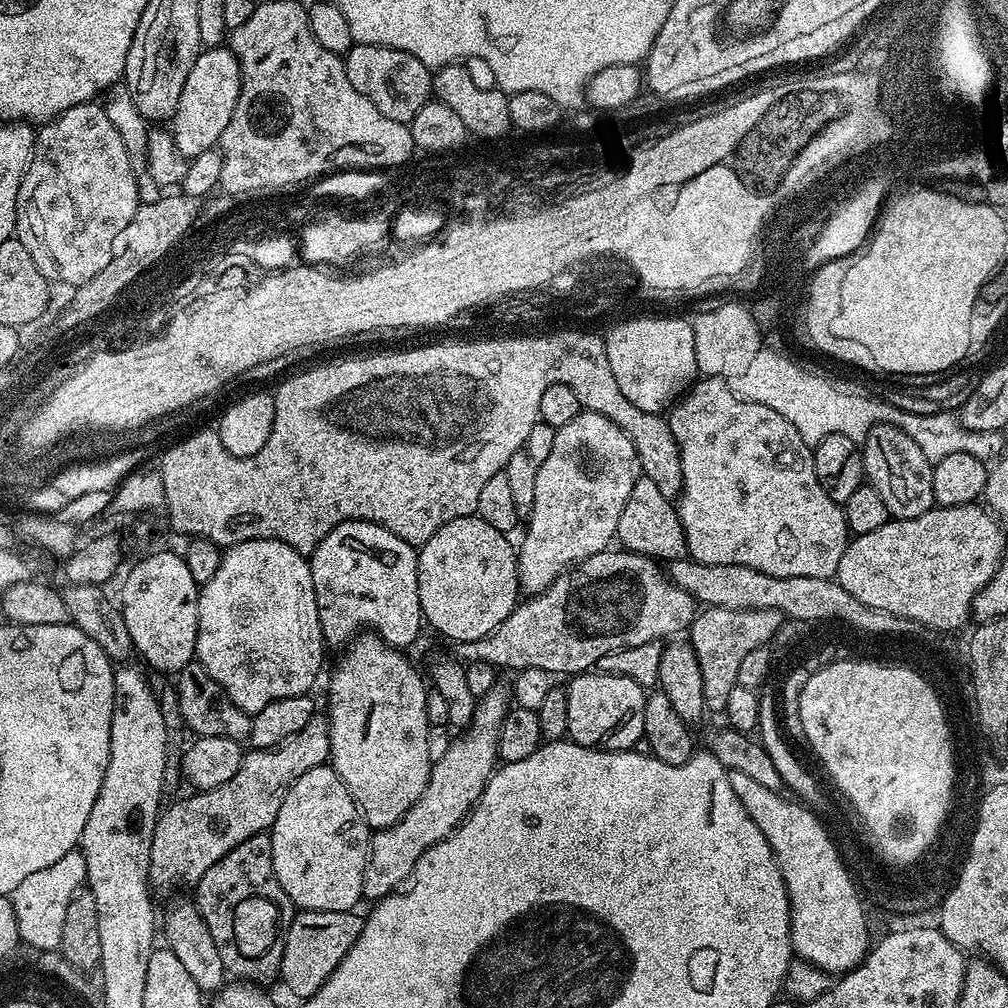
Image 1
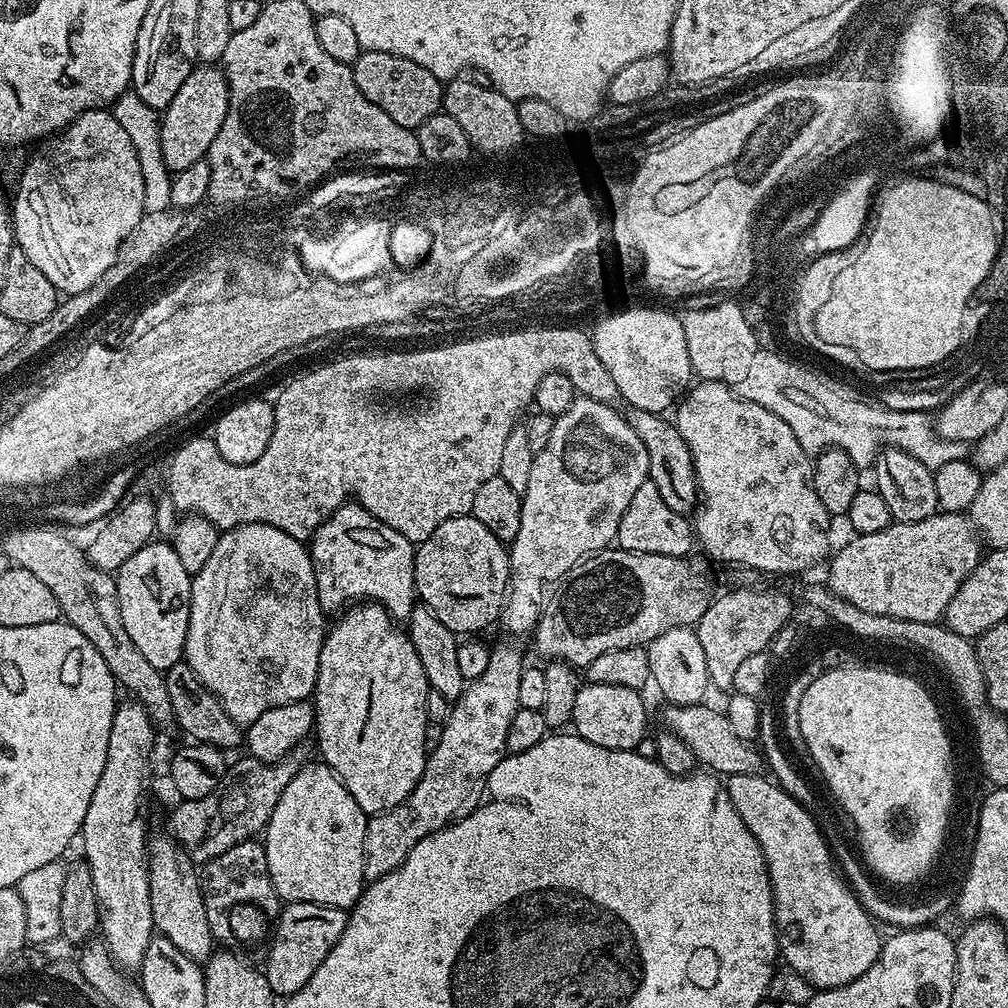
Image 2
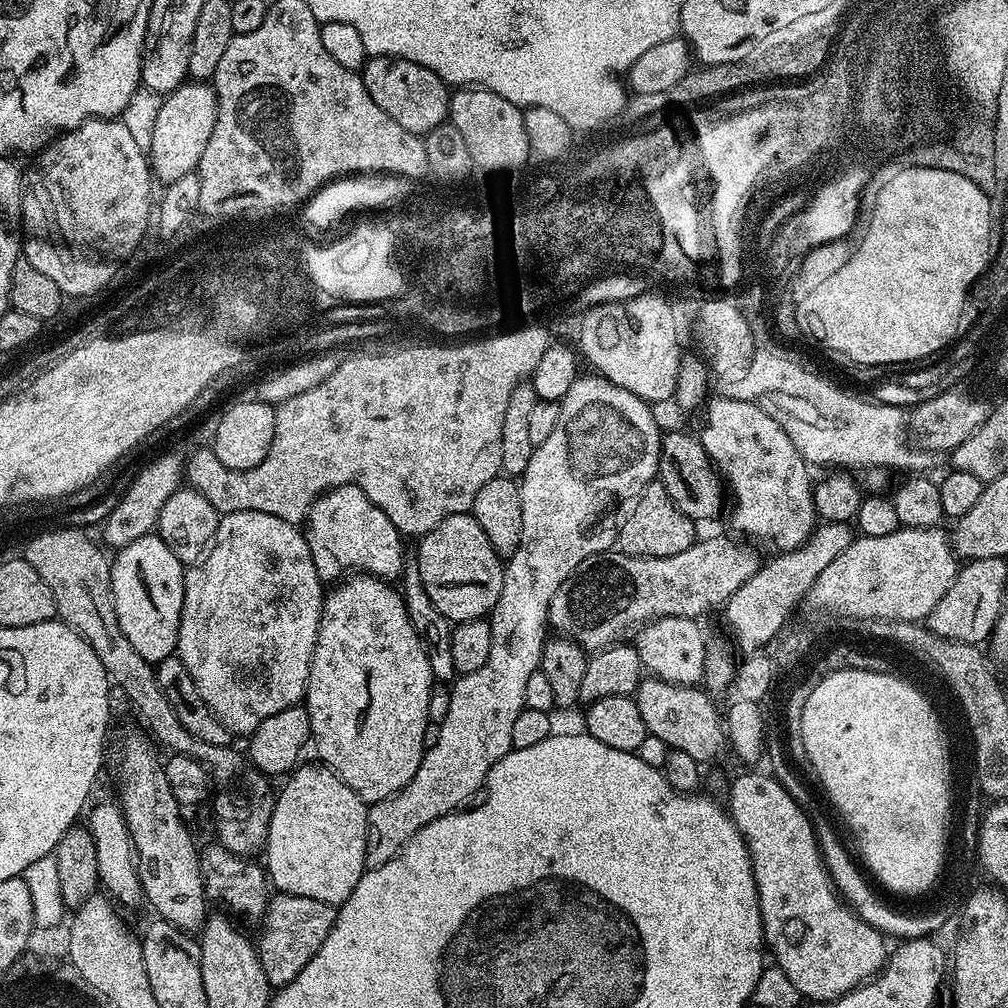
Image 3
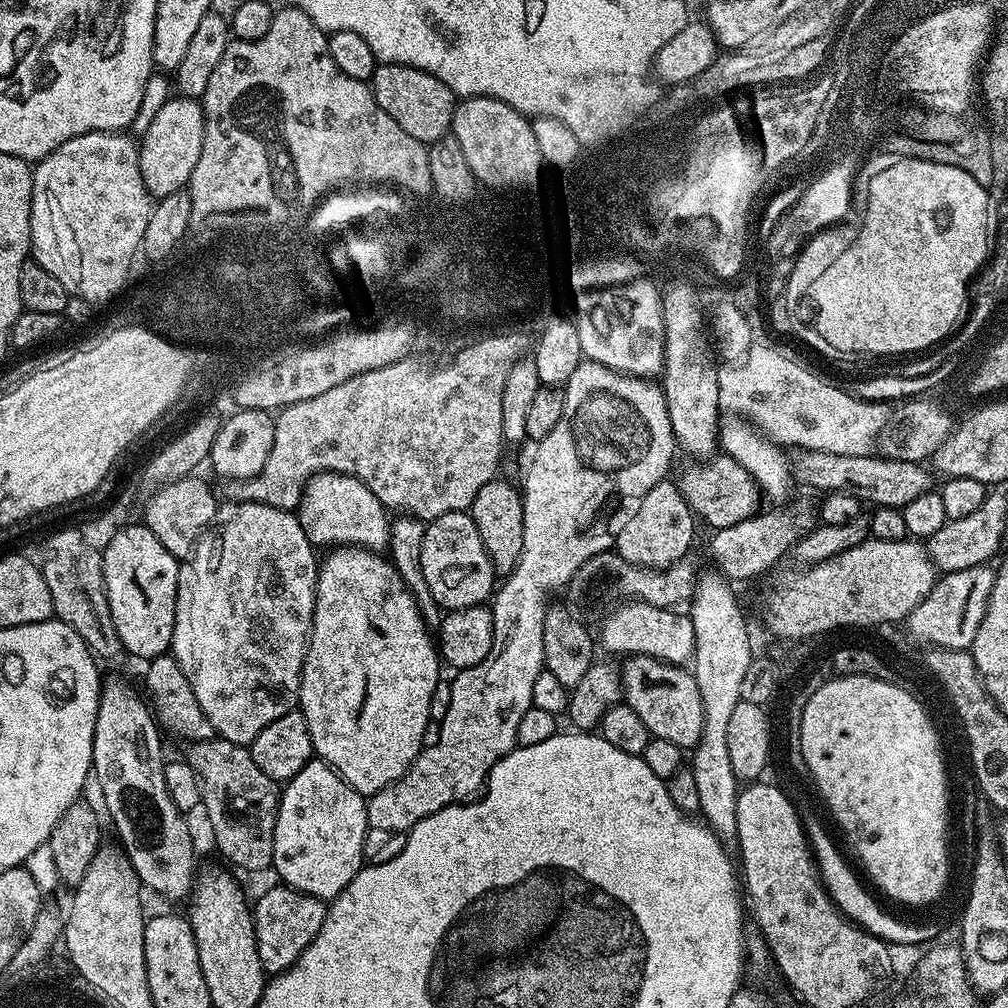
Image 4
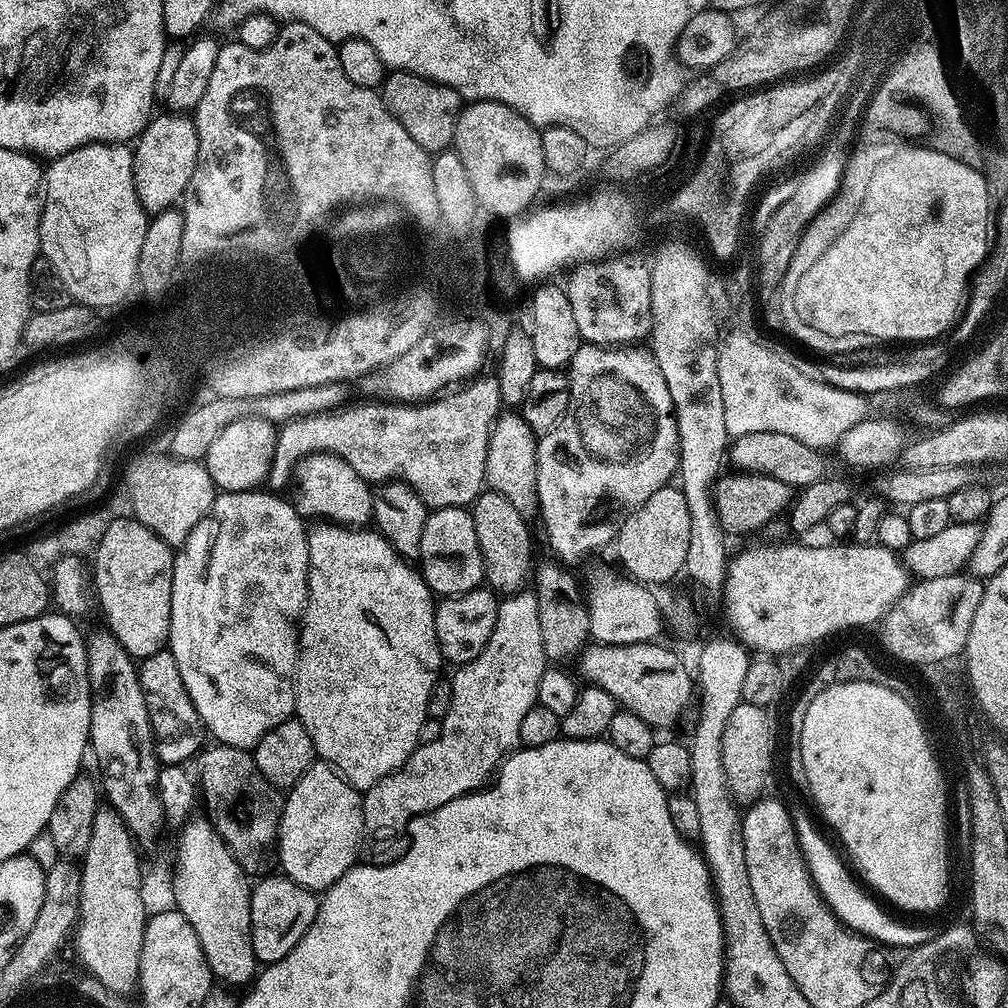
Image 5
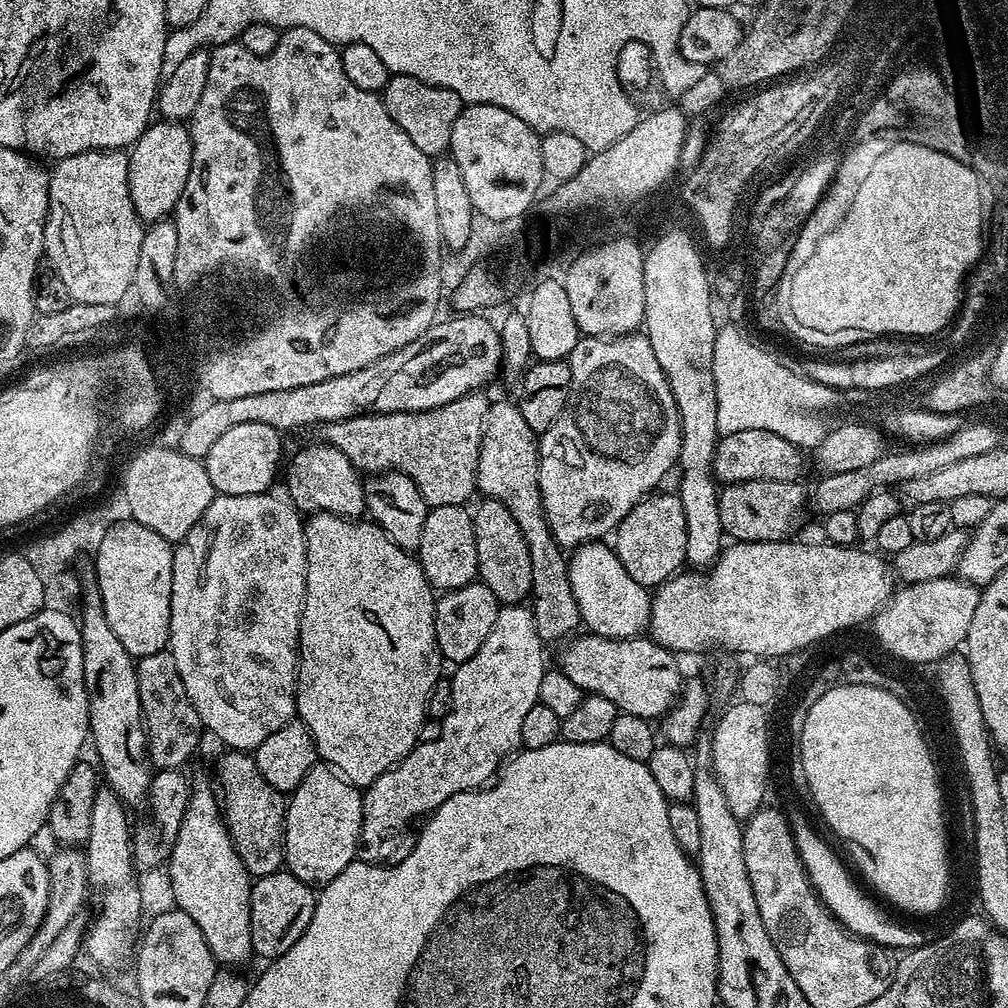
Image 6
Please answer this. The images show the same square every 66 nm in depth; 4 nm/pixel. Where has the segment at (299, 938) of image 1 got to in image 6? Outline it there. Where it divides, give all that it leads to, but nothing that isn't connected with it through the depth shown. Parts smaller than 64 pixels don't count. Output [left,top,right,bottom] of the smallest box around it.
[250,870,316,962]

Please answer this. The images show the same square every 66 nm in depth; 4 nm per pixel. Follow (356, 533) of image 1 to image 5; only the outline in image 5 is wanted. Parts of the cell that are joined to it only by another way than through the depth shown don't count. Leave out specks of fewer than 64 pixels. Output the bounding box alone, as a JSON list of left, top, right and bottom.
[294,452,374,526]

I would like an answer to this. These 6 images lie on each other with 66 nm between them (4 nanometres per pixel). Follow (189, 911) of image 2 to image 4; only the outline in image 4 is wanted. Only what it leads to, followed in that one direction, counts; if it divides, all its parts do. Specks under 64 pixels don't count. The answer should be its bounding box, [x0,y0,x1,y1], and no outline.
[92,675,198,900]

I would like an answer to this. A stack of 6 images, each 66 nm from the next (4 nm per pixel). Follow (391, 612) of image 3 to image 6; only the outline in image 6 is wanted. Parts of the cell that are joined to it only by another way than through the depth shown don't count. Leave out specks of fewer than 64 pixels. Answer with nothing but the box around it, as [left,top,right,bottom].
[296,512,442,789]

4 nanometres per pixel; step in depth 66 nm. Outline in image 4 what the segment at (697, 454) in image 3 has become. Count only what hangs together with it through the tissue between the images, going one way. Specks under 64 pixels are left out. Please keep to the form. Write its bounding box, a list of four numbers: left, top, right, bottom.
[674,454,762,530]

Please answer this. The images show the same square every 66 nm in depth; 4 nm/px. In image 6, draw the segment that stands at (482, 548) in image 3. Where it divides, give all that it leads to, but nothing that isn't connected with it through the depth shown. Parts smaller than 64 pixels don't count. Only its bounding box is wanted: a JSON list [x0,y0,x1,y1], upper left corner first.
[418,504,478,593]

